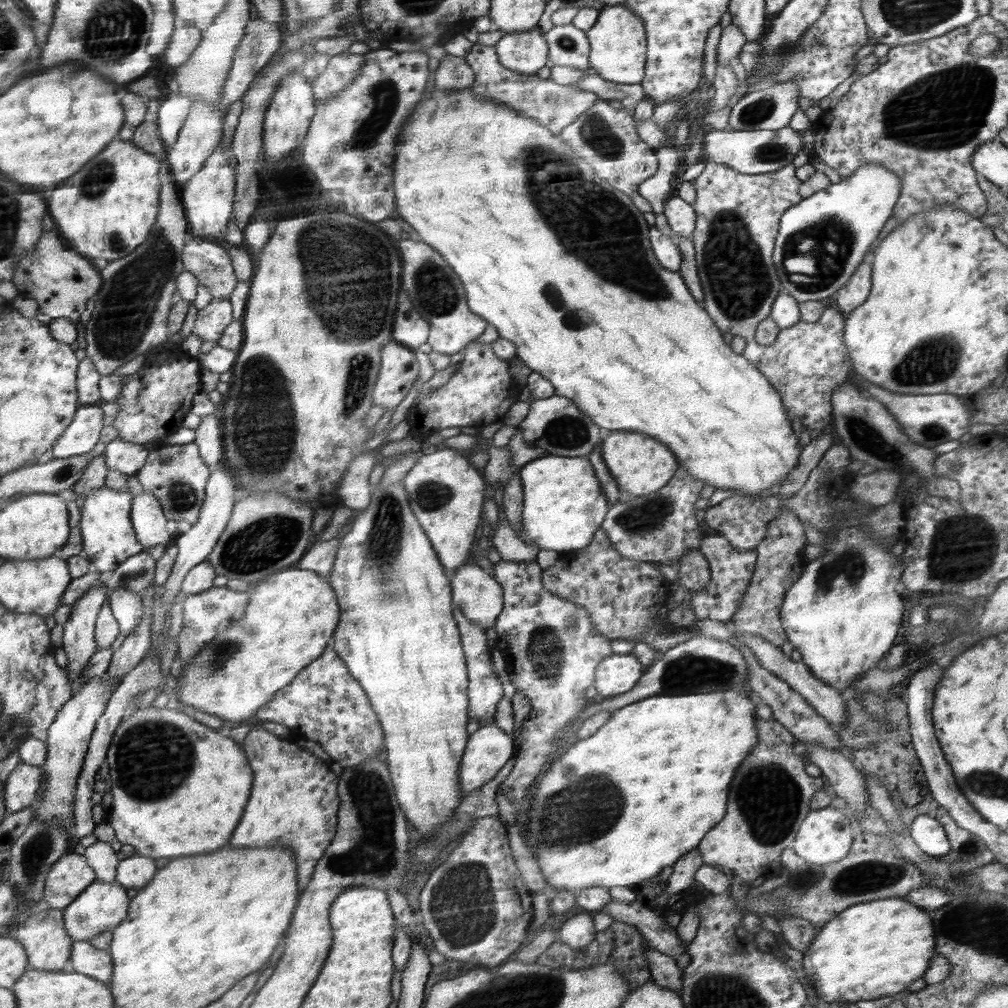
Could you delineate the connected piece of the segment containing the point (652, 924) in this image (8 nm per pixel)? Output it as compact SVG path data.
M612 897L610 902L599 912L609 914L614 921L636 926L645 936L648 947L656 949L669 957L677 957L688 952L688 944L678 938L676 928L670 928L666 918L654 910L634 902L624 904Z

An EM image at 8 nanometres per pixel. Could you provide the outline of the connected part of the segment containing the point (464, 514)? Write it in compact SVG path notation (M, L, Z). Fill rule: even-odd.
M443 445L431 454L422 455L413 468L406 473L401 481L409 495L409 504L412 513L419 521L421 528L426 530L426 536L430 539L434 551L438 554L439 562L450 572L450 578L456 570L464 567L470 560L470 546L476 532L476 526L480 522L482 514L482 498L484 498L484 480L482 474L468 464L468 460L460 454L456 454L452 447Z

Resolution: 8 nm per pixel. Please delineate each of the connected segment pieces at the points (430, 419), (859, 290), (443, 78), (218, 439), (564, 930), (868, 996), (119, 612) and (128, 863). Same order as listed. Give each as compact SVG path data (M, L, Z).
M470 342L456 373L442 387L433 389L424 399L414 402L405 419L411 428L410 435L419 433L423 436L453 426L482 428L502 420L516 398L518 388L508 376L508 364L498 360L490 343Z
M870 261L864 262L858 266L856 272L850 277L850 282L838 290L834 304L838 309L844 311L846 315L858 308L869 296L871 290L872 265Z
M446 54L439 60L439 63L434 82L435 91L442 93L443 91L460 91L472 87L475 75L464 57Z
M212 413L203 417L202 424L198 426L196 443L201 446L201 455L214 469L224 462L224 434L220 420Z
M584 913L572 916L557 928L558 940L576 950L590 944L596 934L593 918Z
M888 897L874 902L864 902L842 910L836 918L824 924L814 942L803 952L802 968L809 984L818 993L818 999L832 1003L857 1003L883 999L901 993L914 980L922 980L928 969L930 958L934 957L936 931L930 912L914 906L903 897Z
M120 587L111 593L108 604L112 606L126 637L133 634L146 613L142 594L128 587Z
M136 853L121 861L117 881L129 888L141 890L154 880L158 870L160 868L154 858Z

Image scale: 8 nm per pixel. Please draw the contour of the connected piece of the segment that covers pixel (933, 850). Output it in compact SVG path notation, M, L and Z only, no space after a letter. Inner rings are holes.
M931 814L917 816L908 828L909 834L927 855L938 857L950 853L946 831Z

